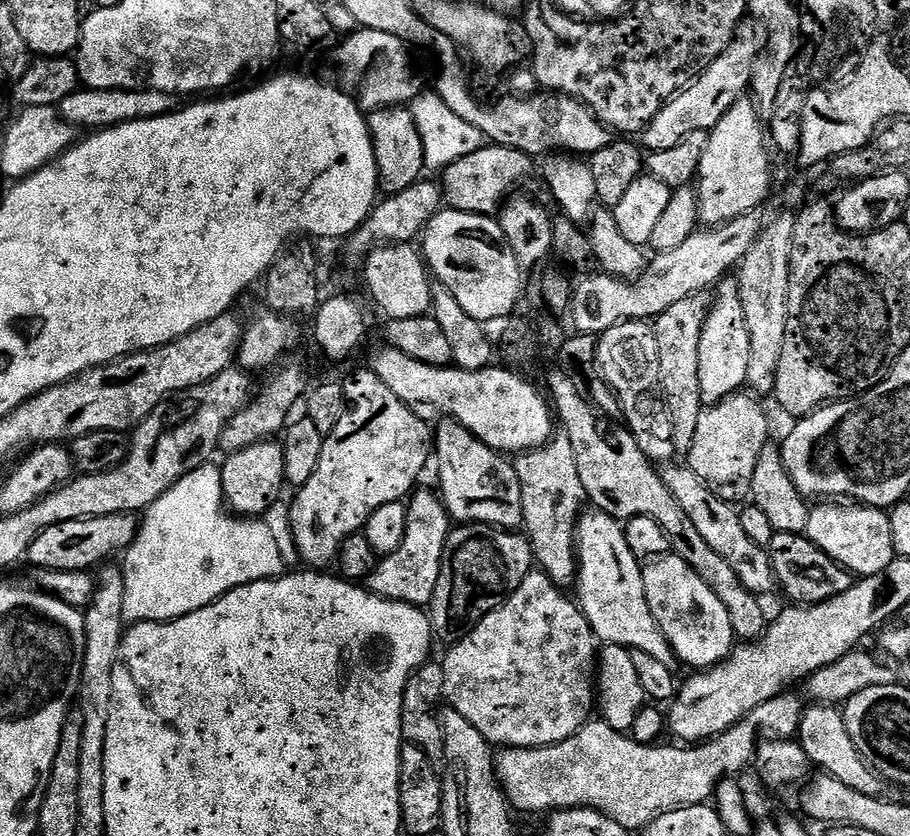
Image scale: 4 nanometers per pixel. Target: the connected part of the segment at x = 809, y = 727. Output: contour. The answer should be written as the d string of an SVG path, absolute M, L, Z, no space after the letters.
M810 706L803 711L800 728L798 731L798 742L806 754L809 761L820 768L823 773L838 778L843 785L850 786L851 790L856 790L858 794L866 796L883 797L886 789L885 781L871 768L858 754L858 746L850 738L849 731L846 730L843 713L834 706Z

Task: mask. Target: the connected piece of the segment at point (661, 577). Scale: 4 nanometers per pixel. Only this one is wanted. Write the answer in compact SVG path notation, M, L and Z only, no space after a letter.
M669 554L651 561L644 568L644 585L646 602L650 602L650 610L681 665L689 664L692 670L707 670L732 653L734 637L726 606L718 602L718 594L702 582L681 556Z

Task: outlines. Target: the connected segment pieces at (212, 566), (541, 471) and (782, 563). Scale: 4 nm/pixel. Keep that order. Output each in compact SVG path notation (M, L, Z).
M209 462L183 476L143 513L134 542L122 556L122 614L125 621L177 620L186 614L202 610L230 590L252 584L255 580L273 579L285 571L280 544L263 524L265 521L260 518L237 518L230 514L224 498L220 468L214 465L215 463Z
M563 434L553 435L541 448L533 448L530 452L521 452L515 457L516 473L522 490L522 514L524 515L523 531L528 543L532 546L532 555L539 571L545 572L561 590L571 589L576 582L578 565L576 563L576 528L586 508L588 495L582 486L582 478L578 478L578 461L574 459L574 446L570 446L570 438Z
M776 532L766 551L772 559L772 573L776 575L779 591L784 591L792 599L789 601L793 605L821 604L850 590L854 582L852 573L831 560L817 544L808 539L807 535Z

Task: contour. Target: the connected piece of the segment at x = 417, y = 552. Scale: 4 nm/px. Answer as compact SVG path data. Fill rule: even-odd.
M420 492L412 501L407 501L406 534L399 537L400 545L385 560L383 557L374 574L367 578L366 587L374 595L403 604L431 605L434 589L438 586L438 574L442 570L442 554L448 533L454 527L443 499L432 492Z

